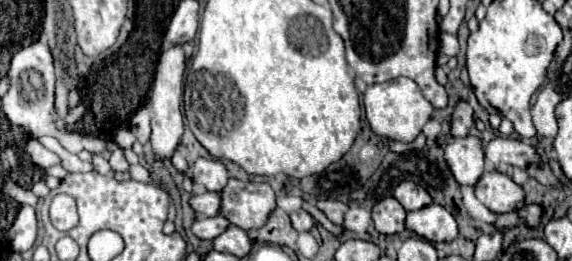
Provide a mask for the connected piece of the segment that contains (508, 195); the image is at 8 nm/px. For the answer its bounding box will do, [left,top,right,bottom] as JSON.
[474,172,524,214]

